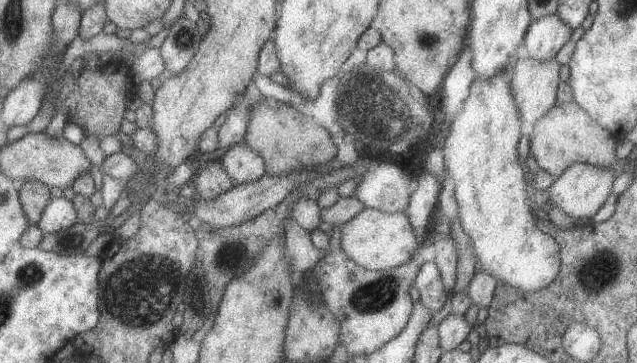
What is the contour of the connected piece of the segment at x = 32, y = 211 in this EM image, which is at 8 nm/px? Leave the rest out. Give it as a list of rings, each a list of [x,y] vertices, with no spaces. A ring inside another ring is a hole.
[[[42,182],[19,183],[19,197],[22,210],[30,225],[37,225],[42,220],[42,213],[46,205],[51,200],[49,186],[44,186]]]

